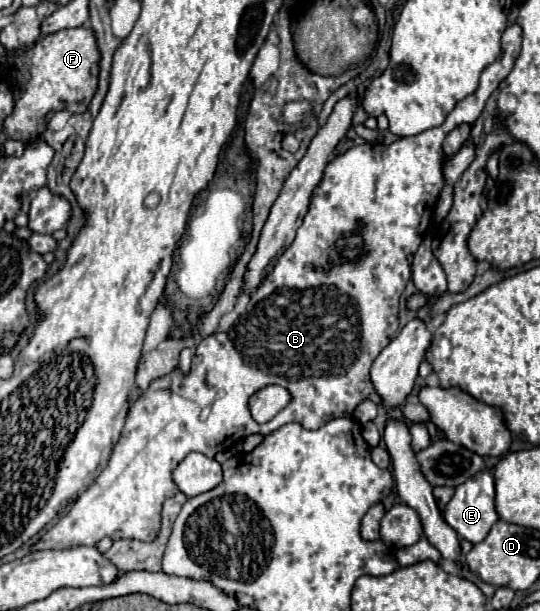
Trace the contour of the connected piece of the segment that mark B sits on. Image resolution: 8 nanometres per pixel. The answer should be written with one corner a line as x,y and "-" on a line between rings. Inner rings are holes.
512,24
508,26
504,32
502,32
502,54
500,58
496,58
490,66
486,66
486,70
482,72
480,76
480,86
474,94
466,96
464,100
460,100
454,108
454,112
450,112
450,116
446,118
446,122
438,128
432,128
432,130
426,130
426,132
420,132
418,136
408,136
408,138
400,138
396,142
392,142
390,146
386,144
362,144
362,146
354,146
350,148
348,152
340,154
340,156
334,156
328,166
324,168
324,178
318,182
318,186
314,188
312,192
312,198
310,198
310,208
304,216
304,222
302,226
296,230
296,238
294,242
288,246
288,250
278,258
278,262
274,264
274,270
260,282
260,286
256,288
256,292
250,296
250,302
248,302
248,308
246,308
246,314
240,316
240,320
224,334
210,334
206,340
202,340
198,346
196,346
196,354
194,354
194,360
192,360
192,368
188,374
182,374
182,370
174,370
162,378
156,378
152,380
152,384
140,394
140,398
130,406
130,412
128,412
128,418
126,418
126,424
124,424
124,430
122,430
122,438
118,440
118,444
114,446
114,452
112,452
112,458
108,462
108,468
96,478
96,482
72,504
70,512
66,516
62,516
48,532
44,532
40,536
38,542
34,542
30,548
32,550
46,550
46,548
72,548
72,546
94,546
98,544
104,536
112,538
112,540
154,540
158,536
158,528
160,528
160,520
162,520
162,502
166,498
172,498
174,494
178,494
176,488
170,488
170,484
175,484
172,479
172,470
178,466
178,462
188,456
188,452
200,452
208,458
214,458
218,452
228,450
242,438
250,436
250,434
260,434
260,436
266,436
266,432
274,432
274,428
280,428
282,424
288,424
288,422
300,422
304,428
320,428
326,420
332,420
332,418
342,418
342,416
352,416
354,408
362,402
362,400
372,400
376,406
382,406
382,398
376,394
368,374
370,374
370,366
374,362
374,358
378,356
378,352
390,342
390,338
398,332
398,300
400,300
400,294
404,292
404,286
406,282
410,280
410,262
408,262
408,256
412,256
420,242
422,242
422,234
424,230
428,228
430,224
430,218
436,210
436,202
438,202
438,196
440,196
440,190
444,186
444,178
442,178
442,160
444,160
444,152
442,152
442,142
446,138
446,134
456,128
458,124
472,124
480,112
484,110
484,104
488,100
488,96
498,88
498,84
510,74
512,66
514,66
514,60
518,58
520,54
520,42
522,42
522,28
518,24
-
362,220
364,222
364,228
362,228
362,238
364,238
364,244
368,246
368,254
362,258
362,260
342,260
338,256
338,250
334,248
334,242
338,240
338,236
348,236
350,232
354,232
354,226
356,222
-
268,384
278,384
278,386
284,386
286,390
290,390
292,394
292,402
280,410
280,414
276,418
272,418
270,422
266,424
258,424
252,420
250,416
250,410
246,408
248,404
248,398
258,392
260,388
268,386

